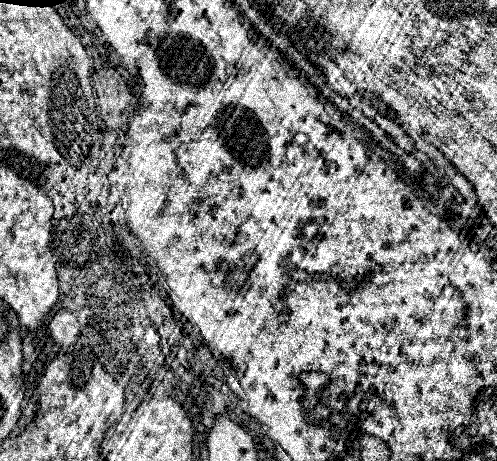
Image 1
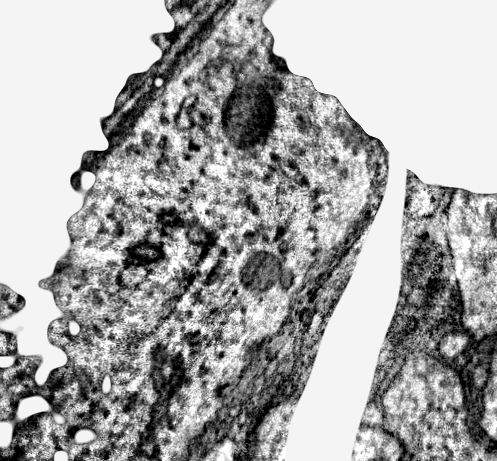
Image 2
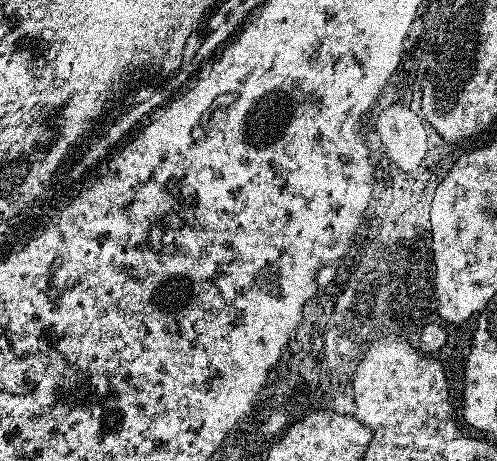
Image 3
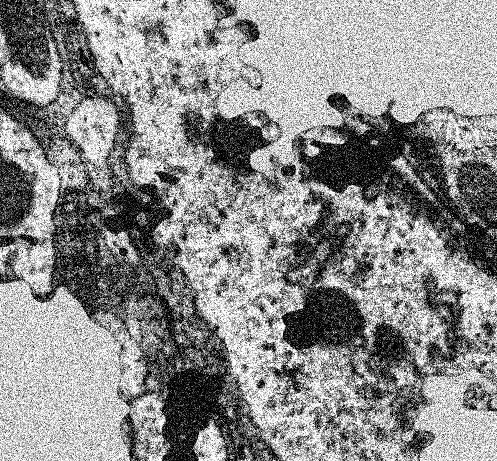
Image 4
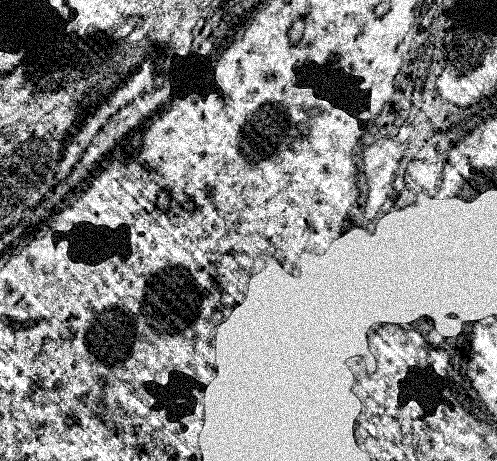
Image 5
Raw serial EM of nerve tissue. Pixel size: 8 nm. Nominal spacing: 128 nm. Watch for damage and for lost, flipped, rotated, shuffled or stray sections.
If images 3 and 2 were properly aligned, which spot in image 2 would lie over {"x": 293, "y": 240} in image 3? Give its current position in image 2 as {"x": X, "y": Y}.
{"x": 285, "y": 237}

